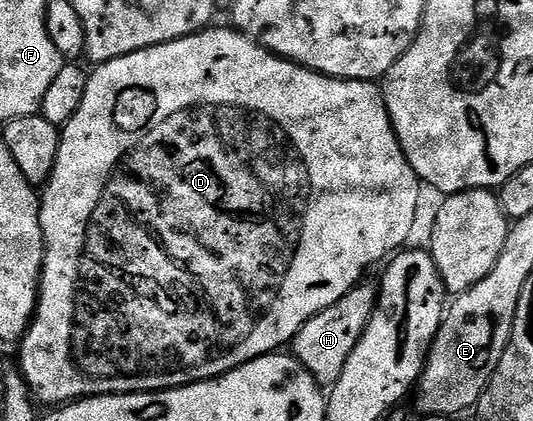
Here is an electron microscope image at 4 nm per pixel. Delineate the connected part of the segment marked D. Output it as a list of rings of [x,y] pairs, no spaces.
[[[210,26],[204,31],[196,31],[182,39],[176,39],[163,45],[155,45],[147,49],[139,49],[127,57],[115,57],[115,61],[98,63],[88,72],[87,93],[83,93],[83,105],[60,128],[61,144],[59,153],[55,157],[53,172],[49,182],[43,188],[41,201],[41,228],[45,238],[45,256],[41,270],[41,287],[37,291],[37,311],[33,314],[24,339],[20,340],[21,364],[19,370],[25,379],[25,386],[29,388],[32,398],[38,404],[68,405],[79,399],[87,399],[94,395],[131,395],[143,391],[168,391],[170,387],[186,387],[189,383],[201,383],[204,379],[217,379],[227,374],[231,369],[243,365],[252,359],[264,355],[280,352],[284,345],[292,344],[293,339],[303,329],[311,317],[323,313],[323,309],[331,309],[335,301],[339,301],[358,283],[366,278],[365,270],[373,267],[377,262],[388,260],[394,253],[402,250],[417,223],[417,206],[421,203],[423,184],[417,178],[415,169],[407,161],[405,151],[399,145],[397,134],[393,132],[393,122],[387,113],[385,96],[382,88],[376,82],[368,79],[332,79],[329,75],[320,75],[317,71],[308,71],[306,67],[292,63],[282,55],[276,55],[265,47],[259,46],[254,39],[232,26]]]

